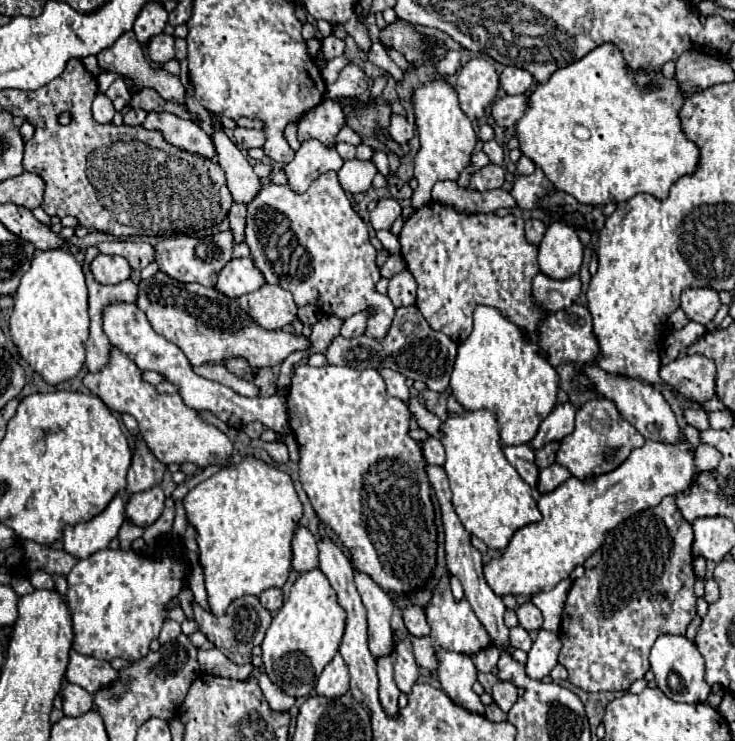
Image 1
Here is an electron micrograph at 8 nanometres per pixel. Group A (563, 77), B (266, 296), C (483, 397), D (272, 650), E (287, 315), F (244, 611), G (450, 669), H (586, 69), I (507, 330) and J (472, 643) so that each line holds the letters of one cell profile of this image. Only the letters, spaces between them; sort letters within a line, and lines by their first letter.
A H
B E
C I
D
F
G
J

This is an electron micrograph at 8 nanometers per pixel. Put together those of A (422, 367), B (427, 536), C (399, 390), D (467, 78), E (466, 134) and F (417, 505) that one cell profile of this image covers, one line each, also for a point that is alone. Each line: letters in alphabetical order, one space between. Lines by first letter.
A
B F
C
D
E

